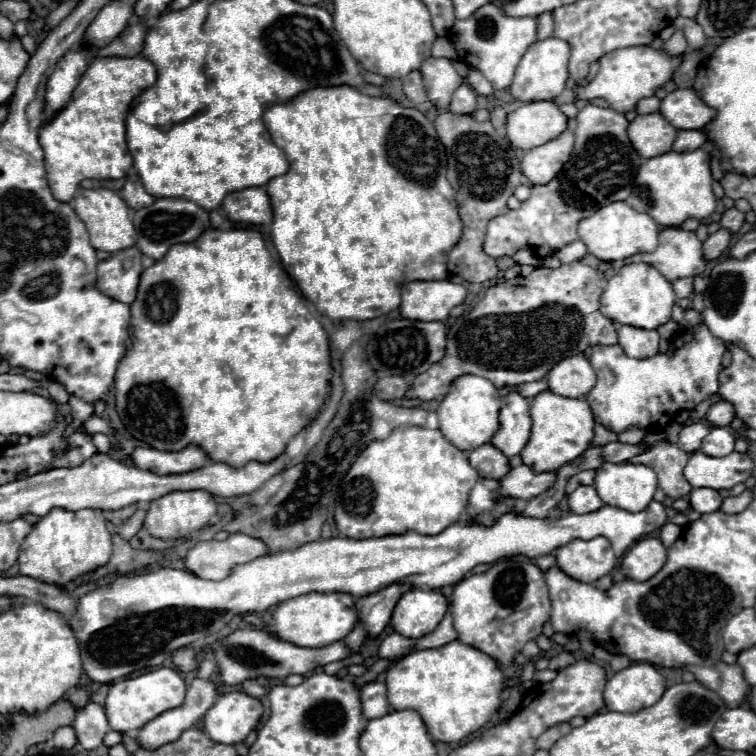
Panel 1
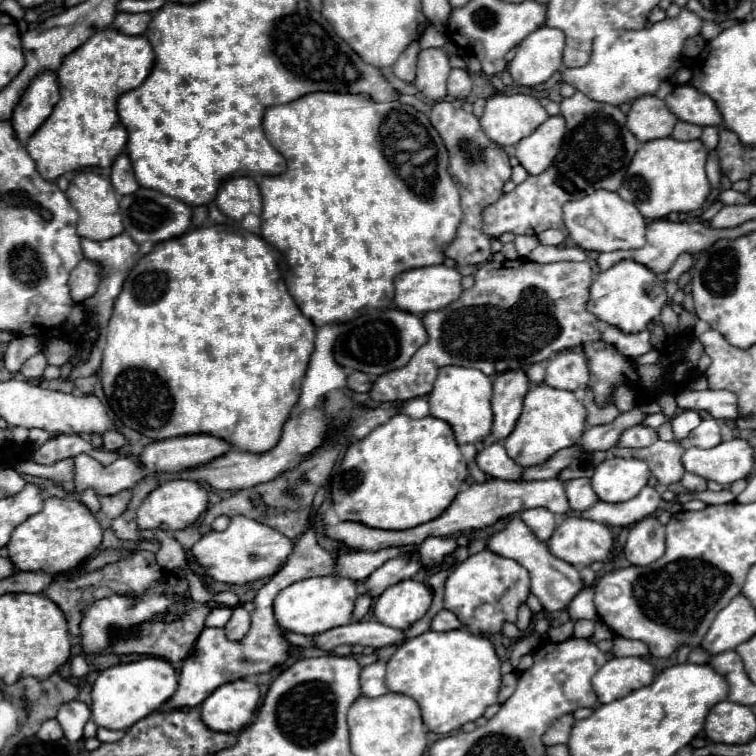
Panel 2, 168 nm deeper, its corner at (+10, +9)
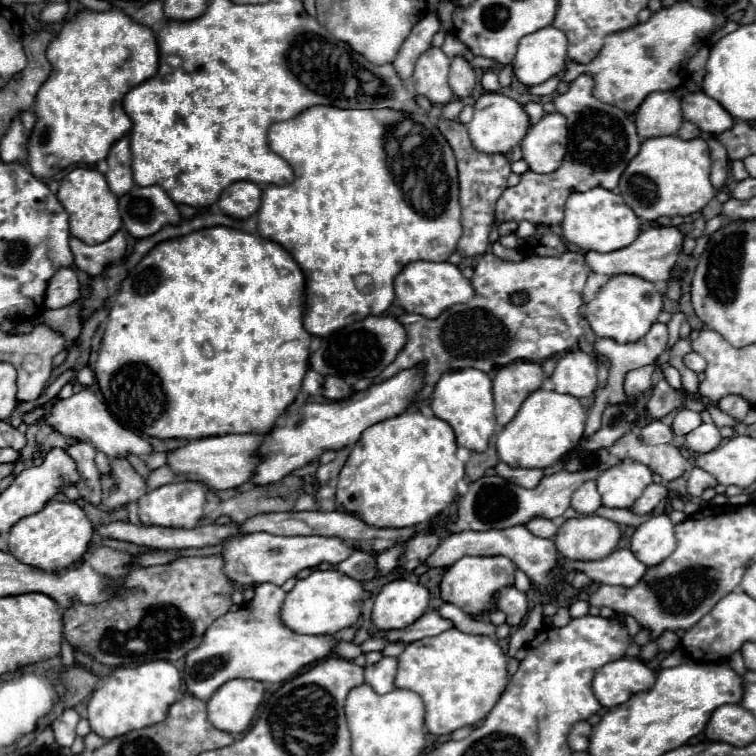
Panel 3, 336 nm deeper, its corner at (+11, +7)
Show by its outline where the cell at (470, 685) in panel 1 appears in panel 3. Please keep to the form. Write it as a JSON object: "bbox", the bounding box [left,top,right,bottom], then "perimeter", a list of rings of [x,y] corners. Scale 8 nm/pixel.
{"bbox":[395,627,509,735],"perimeter":[[[455,627],[437,637],[425,637],[407,645],[397,661],[395,685],[423,699],[427,711],[425,725],[433,735],[447,735],[459,727],[485,719],[509,681],[503,649],[491,637],[467,635]]]}

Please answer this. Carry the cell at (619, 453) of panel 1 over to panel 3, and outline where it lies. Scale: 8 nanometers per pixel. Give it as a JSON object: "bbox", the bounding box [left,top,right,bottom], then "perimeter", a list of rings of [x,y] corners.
{"bbox":[639,421,673,445],"perimeter":[[[651,421],[645,427],[641,427],[639,441],[645,445],[659,445],[669,443],[673,439],[673,429],[661,421]]]}

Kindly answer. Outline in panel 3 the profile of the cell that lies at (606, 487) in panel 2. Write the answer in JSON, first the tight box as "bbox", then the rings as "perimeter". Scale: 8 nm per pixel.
{"bbox":[597,461,653,509],"perimeter":[[[621,461],[597,477],[597,489],[605,507],[629,509],[653,481],[651,469],[637,461]]]}

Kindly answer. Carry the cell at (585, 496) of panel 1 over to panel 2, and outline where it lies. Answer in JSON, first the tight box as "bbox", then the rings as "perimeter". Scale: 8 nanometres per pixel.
{"bbox":[566,477,598,511],"perimeter":[[[586,477],[568,481],[566,483],[566,493],[568,493],[568,501],[570,501],[572,511],[586,511],[586,509],[590,509],[598,503],[596,493],[592,491],[590,479],[586,479]]]}

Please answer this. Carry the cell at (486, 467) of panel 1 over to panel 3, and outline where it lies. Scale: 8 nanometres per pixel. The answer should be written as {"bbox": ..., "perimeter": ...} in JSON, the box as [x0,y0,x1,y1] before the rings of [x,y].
{"bbox":[495,461,543,489],"perimeter":[[[499,461],[495,465],[495,473],[499,477],[503,477],[503,479],[515,483],[515,485],[519,485],[519,487],[525,487],[525,489],[533,489],[541,481],[541,477],[543,477],[541,469],[521,469],[521,467],[513,469],[513,467],[505,465],[503,461]]]}

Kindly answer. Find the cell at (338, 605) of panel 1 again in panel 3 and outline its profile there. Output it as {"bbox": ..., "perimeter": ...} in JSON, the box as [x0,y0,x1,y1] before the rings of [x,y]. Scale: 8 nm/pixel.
{"bbox":[281,569,363,635],"perimeter":[[[315,569],[309,577],[299,579],[295,587],[287,593],[281,607],[281,621],[295,633],[333,635],[345,627],[351,627],[359,619],[361,599],[363,599],[363,587],[359,581],[335,569],[329,571]]]}

